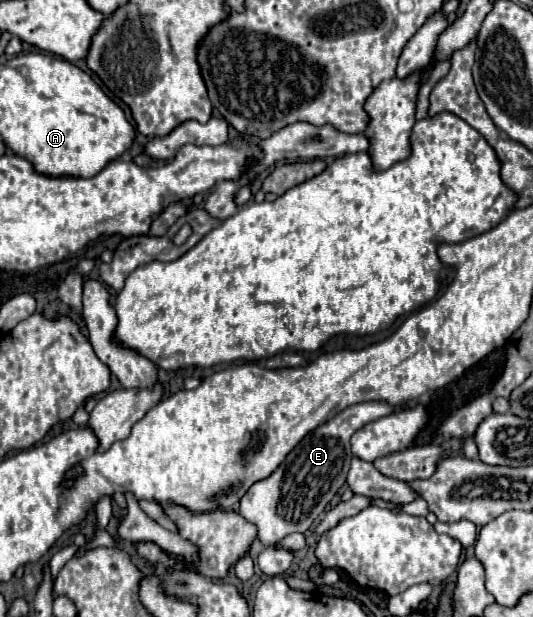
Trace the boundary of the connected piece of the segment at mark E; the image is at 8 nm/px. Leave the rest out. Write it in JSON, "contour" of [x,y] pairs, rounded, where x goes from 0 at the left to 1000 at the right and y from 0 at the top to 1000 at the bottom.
{"contour":[[[717,648],[660,655],[649,665],[642,665],[630,677],[574,703],[567,716],[518,759],[518,765],[507,775],[480,781],[450,810],[450,836],[458,836],[465,846],[480,853],[480,872],[495,885],[514,885],[548,862],[574,862],[649,781],[649,768],[657,759],[657,707],[683,687],[765,658],[765,652],[758,652],[754,658],[735,658]]]}

